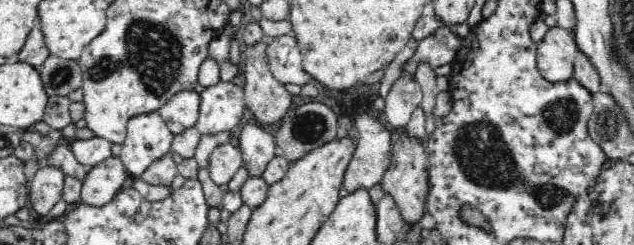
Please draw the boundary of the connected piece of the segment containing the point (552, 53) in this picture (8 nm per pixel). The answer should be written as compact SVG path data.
M552 27L537 43L537 70L550 83L573 78L573 67L579 53L573 31Z

